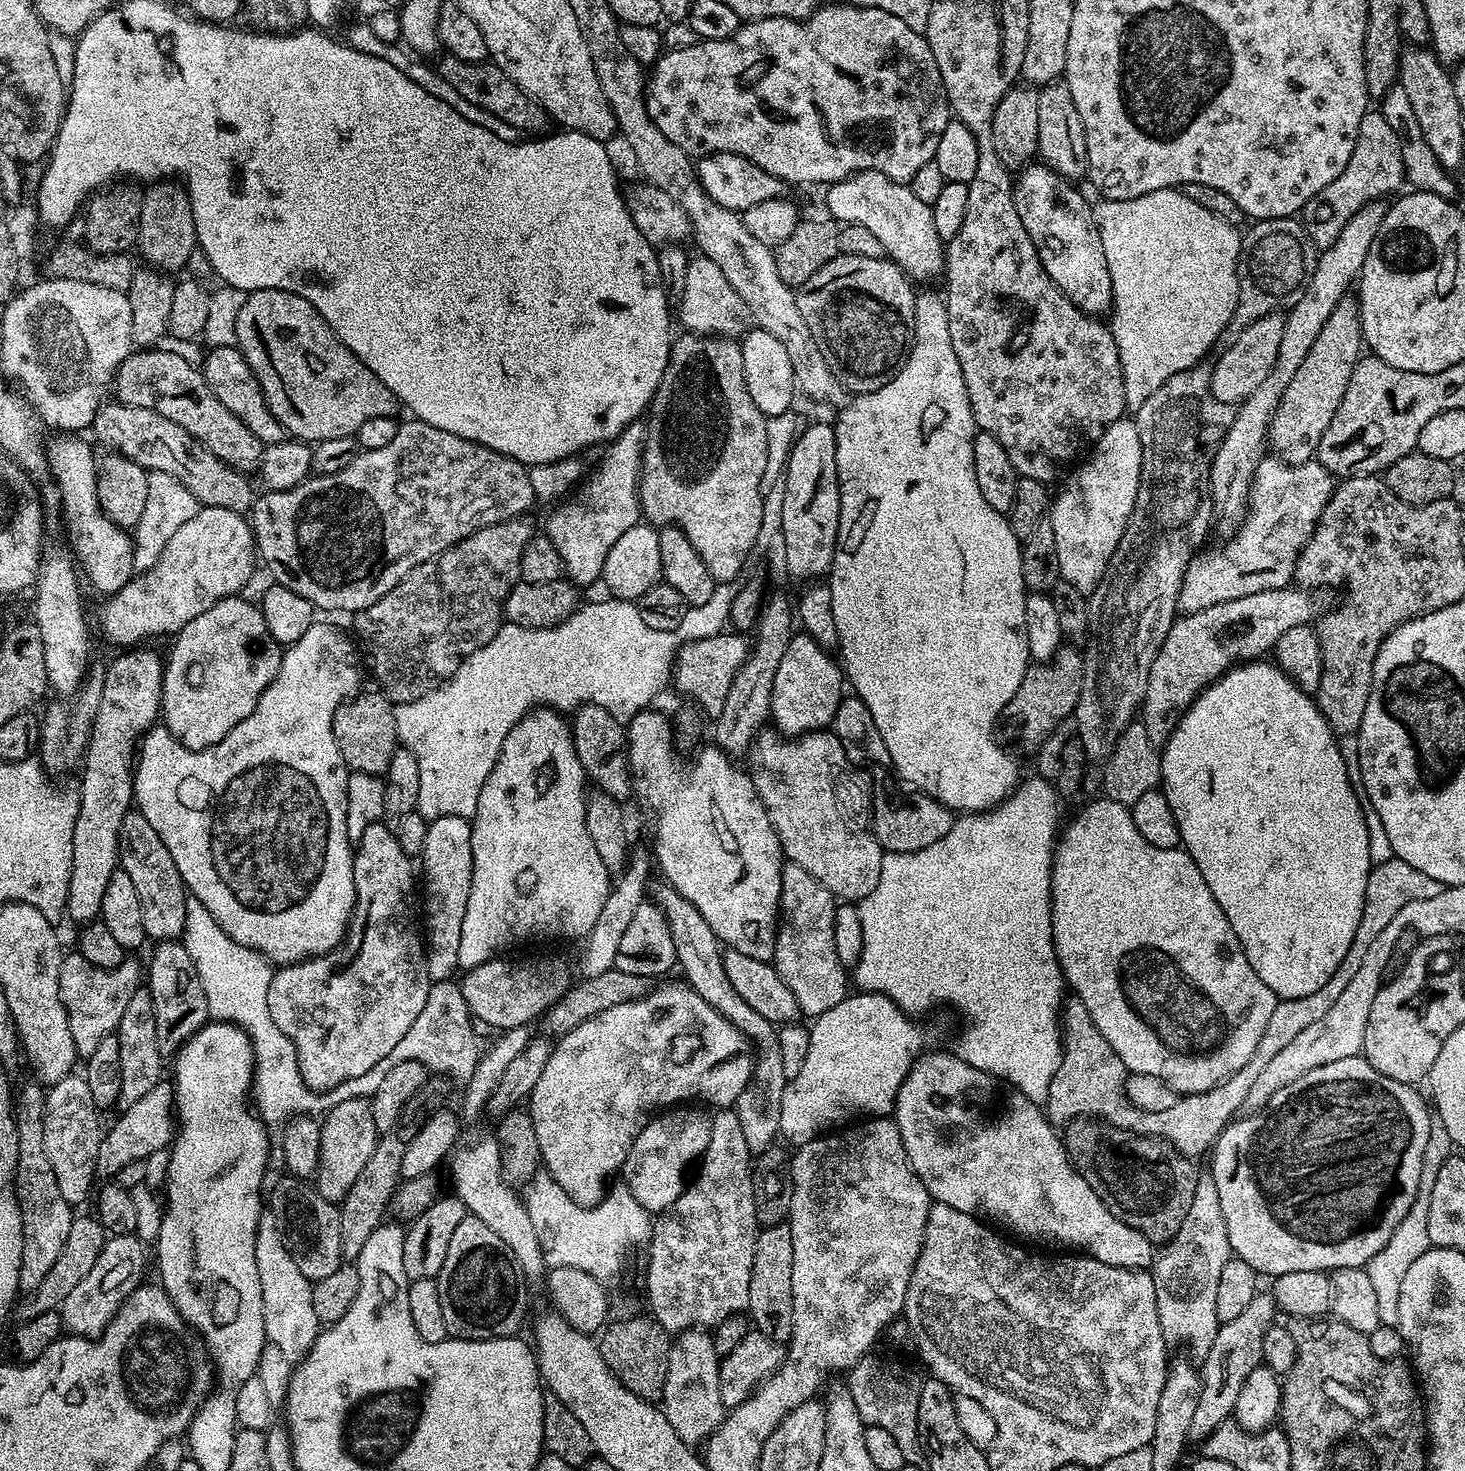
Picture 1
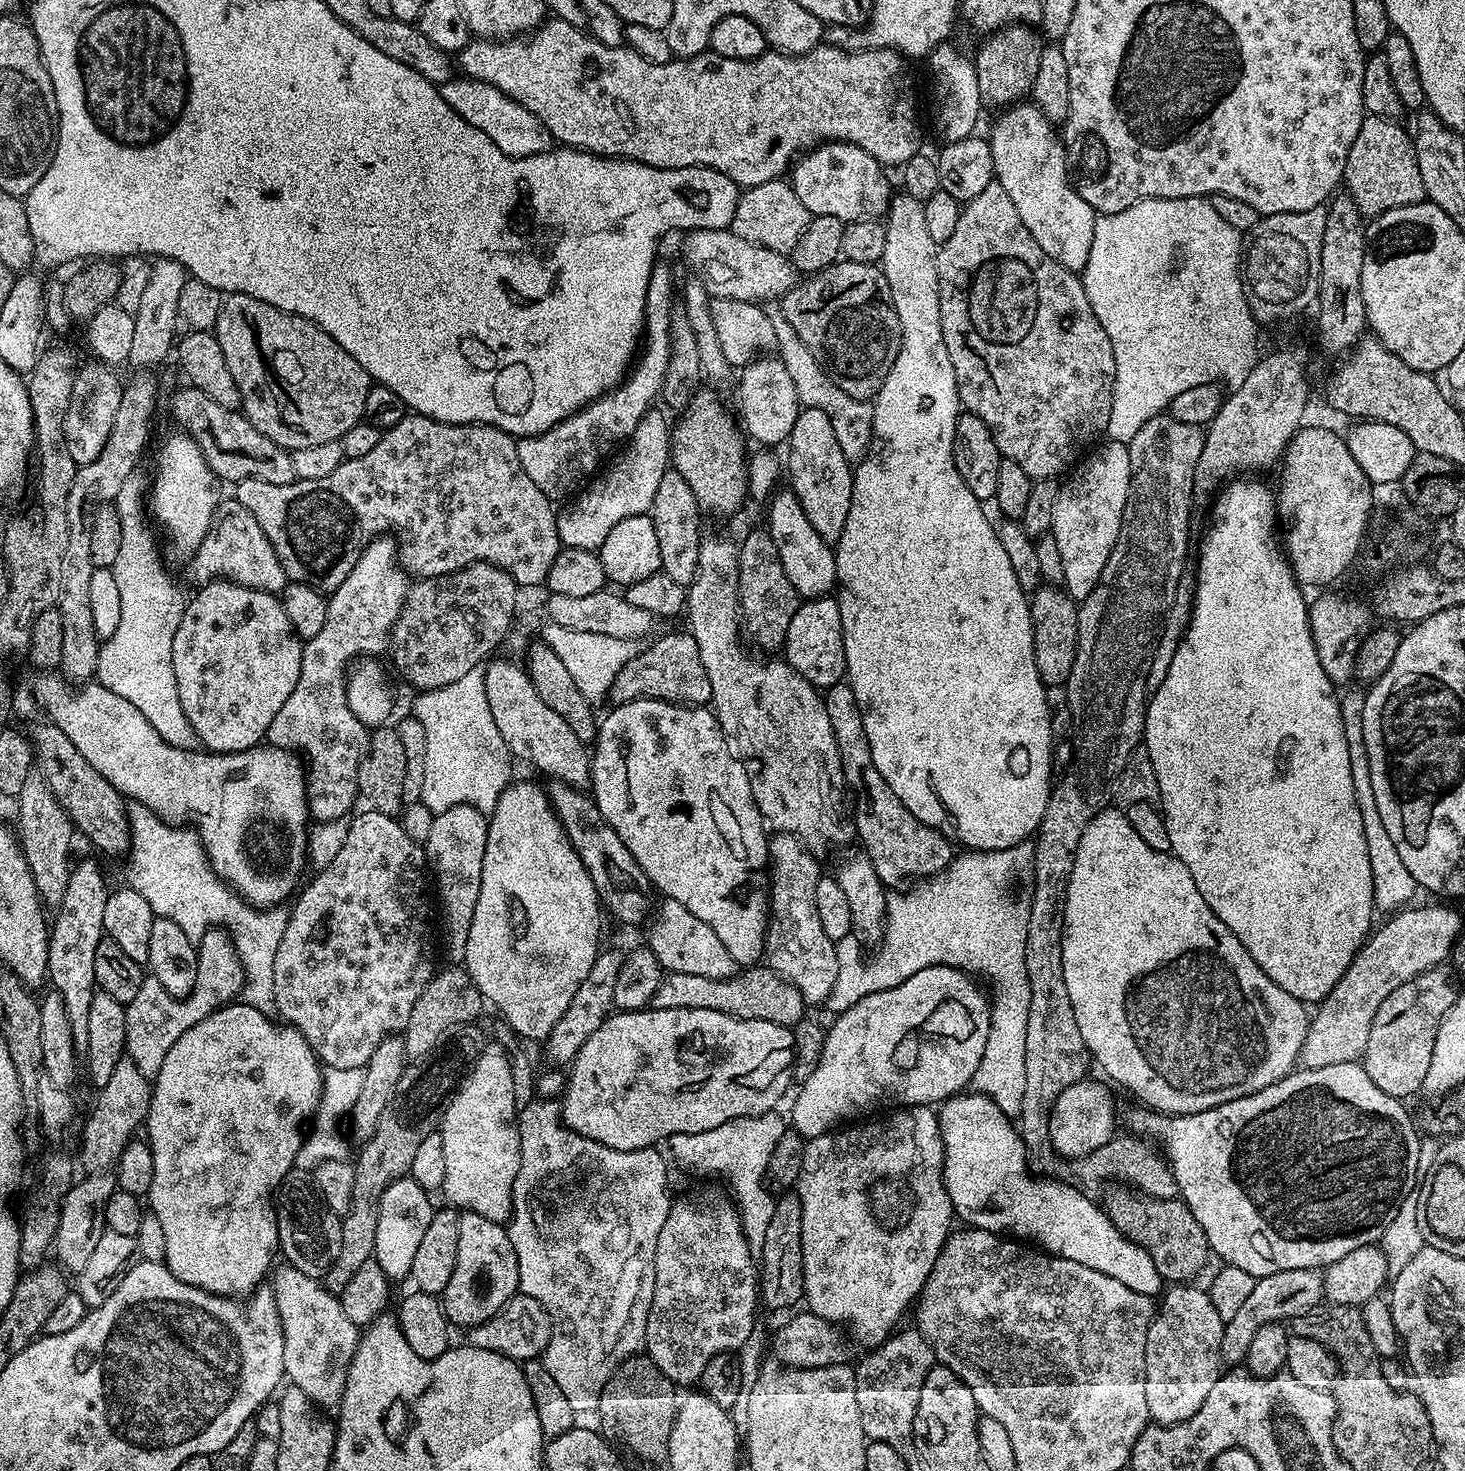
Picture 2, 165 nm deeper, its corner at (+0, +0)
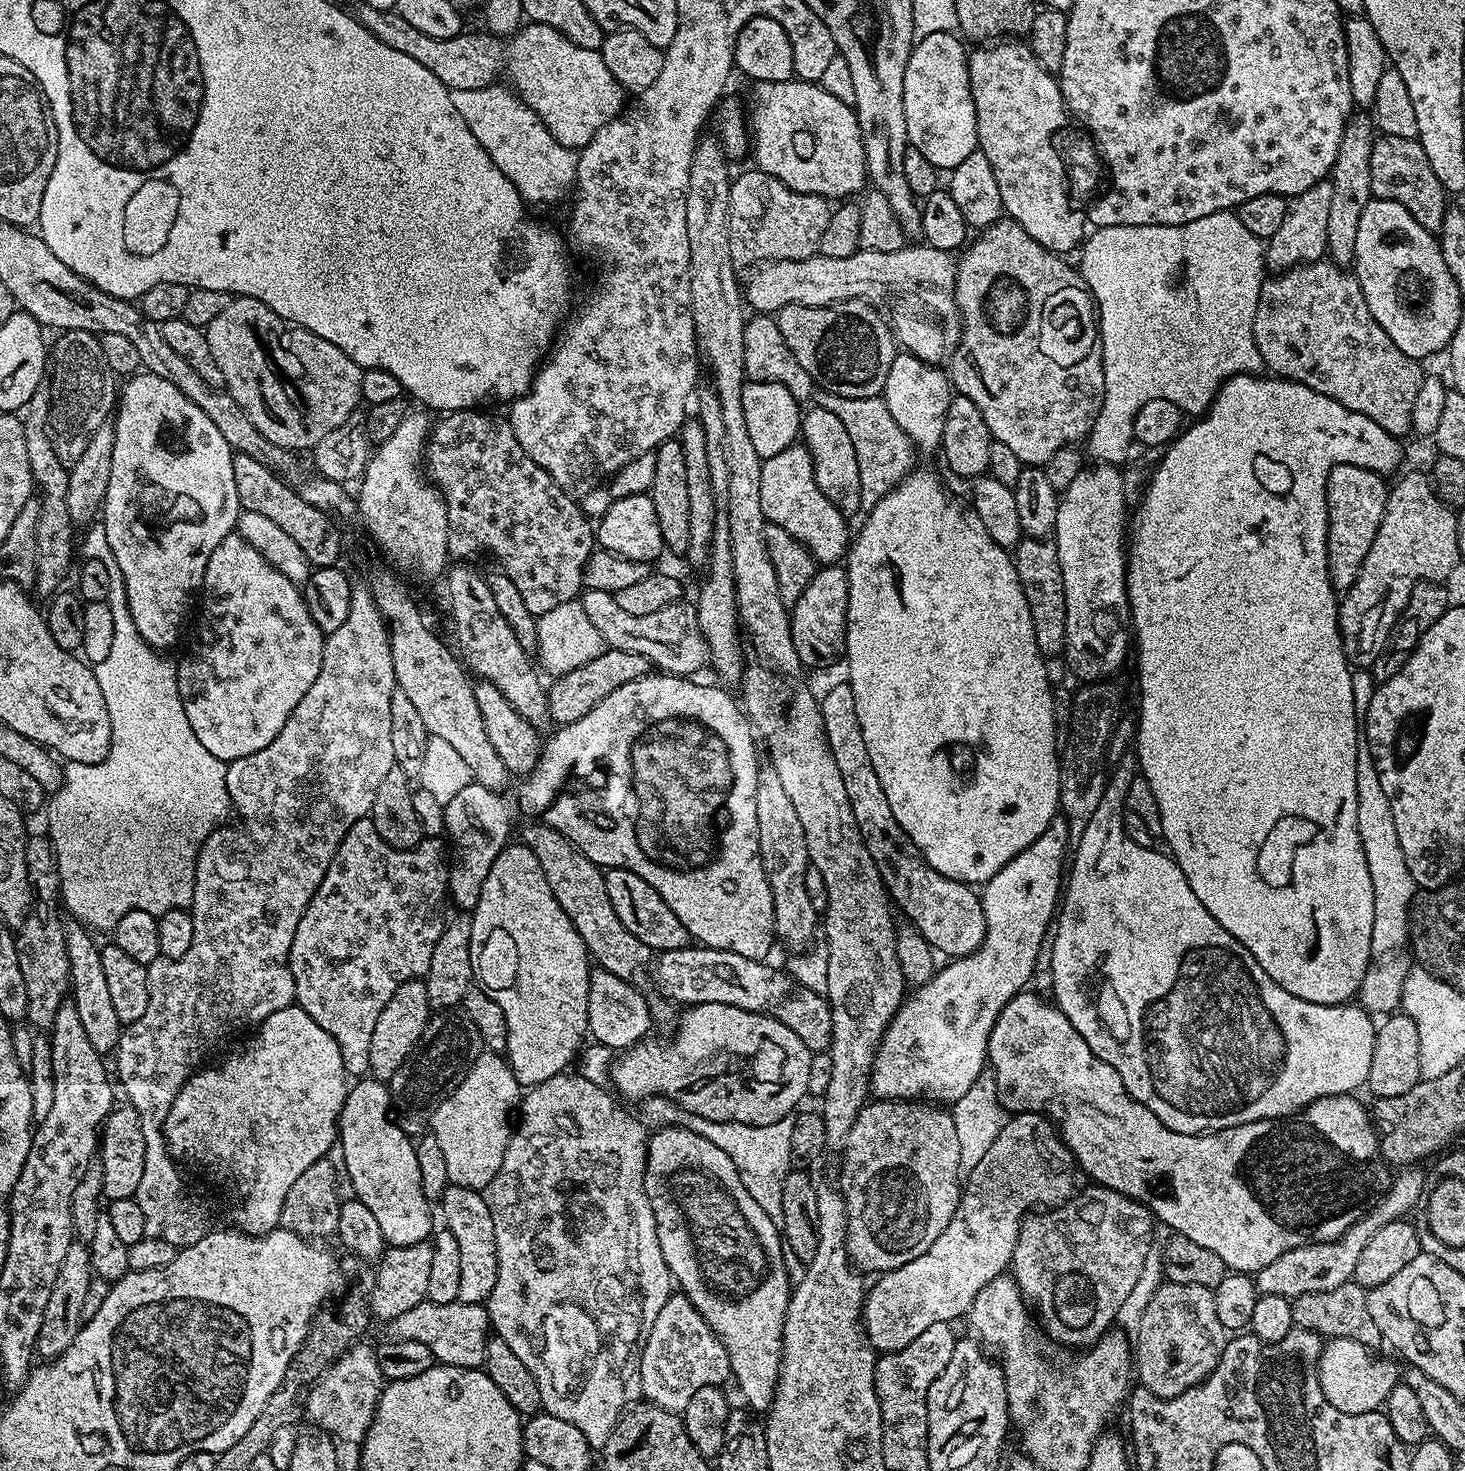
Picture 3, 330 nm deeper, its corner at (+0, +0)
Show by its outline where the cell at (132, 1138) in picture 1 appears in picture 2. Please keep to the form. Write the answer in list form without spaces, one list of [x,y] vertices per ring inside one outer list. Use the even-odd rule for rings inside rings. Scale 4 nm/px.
[[[97,1172],[83,1177],[85,1180],[73,1183],[68,1192],[60,1201],[60,1217],[58,1218],[58,1230],[54,1245],[54,1256],[59,1267],[65,1273],[79,1274],[86,1267],[93,1251],[98,1246],[98,1238],[106,1231],[104,1222],[104,1207],[110,1198],[118,1190],[115,1175],[108,1172]]]

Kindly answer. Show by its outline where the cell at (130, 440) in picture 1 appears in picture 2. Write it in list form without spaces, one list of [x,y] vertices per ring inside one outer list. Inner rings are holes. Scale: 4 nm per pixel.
[[[96,363],[100,364],[88,364],[85,368],[83,365],[77,371],[70,394],[70,406],[66,410],[66,446],[77,466],[94,462],[94,458],[102,454],[102,446],[106,446],[106,438],[110,438],[110,430],[124,393],[122,380],[104,365],[107,363]]]

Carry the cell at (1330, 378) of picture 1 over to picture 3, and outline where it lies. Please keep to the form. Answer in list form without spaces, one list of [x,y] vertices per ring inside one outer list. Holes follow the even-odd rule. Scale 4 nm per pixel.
[[[1364,110],[1353,111],[1342,132],[1338,158],[1334,158],[1334,166],[1330,173],[1334,195],[1330,202],[1330,219],[1326,222],[1326,242],[1328,243],[1326,252],[1334,264],[1348,266],[1356,259],[1358,221],[1362,219],[1362,210],[1366,210],[1366,206],[1374,198],[1370,190],[1370,154],[1374,150],[1376,139],[1378,139],[1378,133],[1371,115]]]

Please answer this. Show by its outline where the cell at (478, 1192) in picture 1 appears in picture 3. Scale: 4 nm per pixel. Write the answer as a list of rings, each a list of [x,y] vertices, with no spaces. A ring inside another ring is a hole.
[[[481,1052],[462,1078],[458,1090],[438,1106],[430,1125],[431,1135],[438,1138],[438,1146],[442,1146],[442,1155],[446,1158],[449,1184],[487,1189],[502,1166],[508,1139],[513,1134],[510,1124],[508,1128],[508,1115],[511,1112],[513,1115],[521,1096],[522,1085],[517,1082],[507,1059],[499,1052]]]

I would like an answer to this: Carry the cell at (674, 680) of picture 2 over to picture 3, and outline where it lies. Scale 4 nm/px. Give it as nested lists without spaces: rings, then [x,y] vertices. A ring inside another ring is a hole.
[[[605,647],[598,658],[586,662],[586,666],[578,666],[578,670],[570,670],[570,674],[555,677],[547,685],[548,693],[548,719],[553,725],[563,726],[570,722],[578,722],[585,714],[590,714],[606,694],[614,694],[626,682],[634,682],[638,678],[649,675],[650,665],[642,654],[630,654],[626,650]]]

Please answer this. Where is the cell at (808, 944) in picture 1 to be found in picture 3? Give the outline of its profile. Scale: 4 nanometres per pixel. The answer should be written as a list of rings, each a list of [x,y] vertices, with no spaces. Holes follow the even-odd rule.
[[[771,762],[760,764],[758,770],[758,794],[754,794],[754,807],[758,813],[758,846],[762,866],[766,870],[766,882],[770,882],[770,894],[774,898],[774,926],[776,939],[788,950],[804,950],[809,947],[812,935],[818,932],[818,913],[806,894],[806,870],[810,866],[806,850],[806,834],[802,822],[794,810],[794,802],[786,794],[782,782],[778,782],[778,770]]]

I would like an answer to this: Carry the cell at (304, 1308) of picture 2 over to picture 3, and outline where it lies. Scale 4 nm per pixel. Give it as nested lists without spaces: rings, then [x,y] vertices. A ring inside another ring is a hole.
[[[357,1342],[342,1353],[339,1360],[324,1371],[323,1376],[308,1389],[306,1416],[341,1445],[359,1445],[368,1433],[376,1413],[386,1378],[380,1369],[380,1357],[375,1347]]]

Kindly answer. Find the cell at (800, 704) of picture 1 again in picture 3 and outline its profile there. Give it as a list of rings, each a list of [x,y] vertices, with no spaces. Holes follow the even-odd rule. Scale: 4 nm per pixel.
[[[844,566],[817,567],[814,578],[806,590],[802,590],[802,598],[791,605],[792,637],[794,650],[798,650],[798,658],[805,669],[828,668],[831,664],[841,663],[846,646],[846,610],[848,609],[848,570]]]

